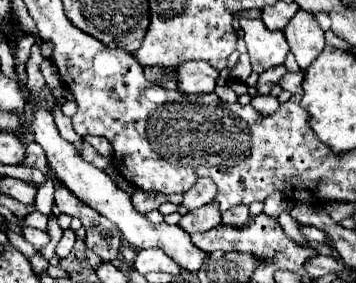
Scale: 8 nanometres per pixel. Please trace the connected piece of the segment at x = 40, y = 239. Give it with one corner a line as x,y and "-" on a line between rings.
24,228
24,238
26,238
28,242
36,242
36,246
44,246
44,244
50,242
48,232
38,230
38,228

